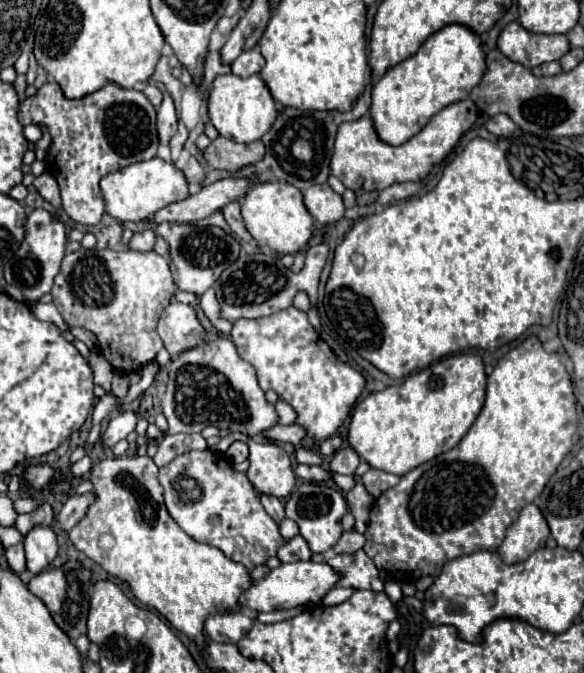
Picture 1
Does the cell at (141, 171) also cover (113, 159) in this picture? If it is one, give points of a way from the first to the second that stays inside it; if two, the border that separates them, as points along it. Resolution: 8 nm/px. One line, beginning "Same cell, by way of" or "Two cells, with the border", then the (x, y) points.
Two cells, with the border (105, 213), (105, 200), (103, 199), (103, 192), (100, 186), (102, 178), (112, 172), (117, 172), (126, 166), (130, 166), (130, 164), (157, 157)

